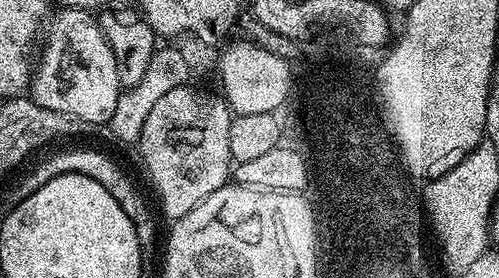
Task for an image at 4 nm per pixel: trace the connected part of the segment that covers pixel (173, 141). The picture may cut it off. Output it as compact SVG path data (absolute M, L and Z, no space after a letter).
M191 87L169 90L169 94L155 103L137 143L142 167L149 182L151 178L159 204L171 222L180 220L189 210L205 202L213 190L228 183L233 172L229 154L229 126L233 113L222 95L215 93L214 96Z

